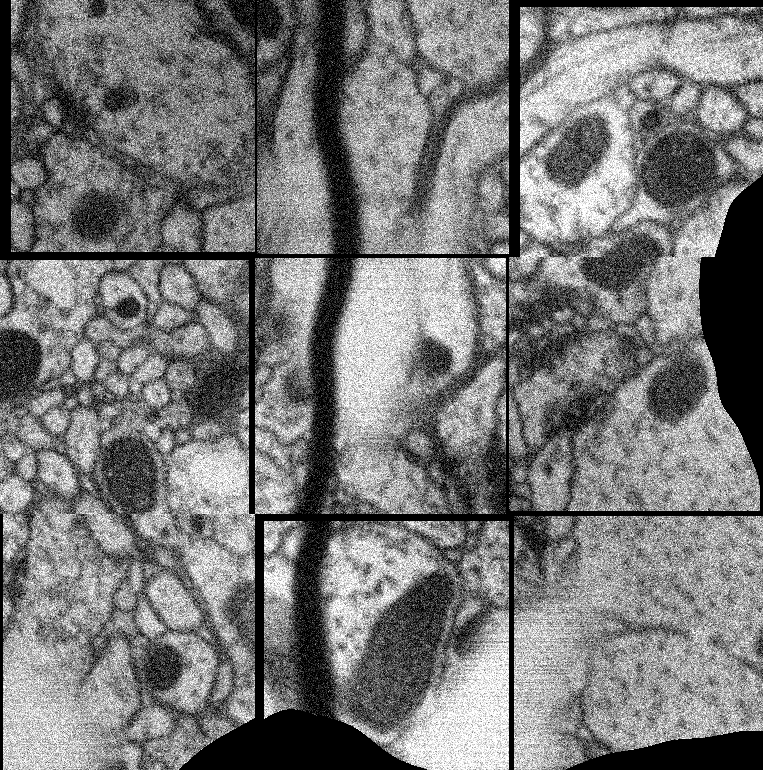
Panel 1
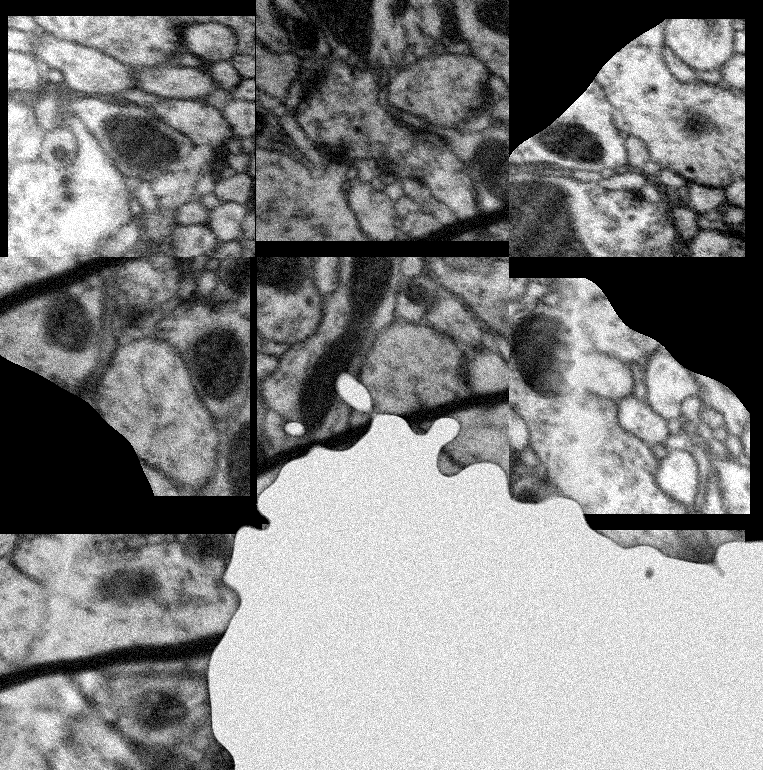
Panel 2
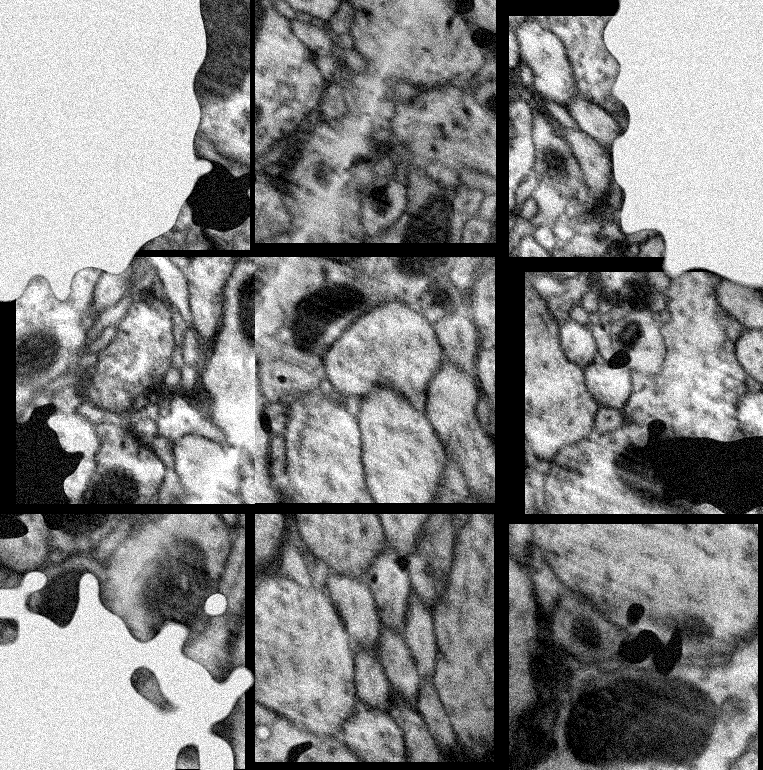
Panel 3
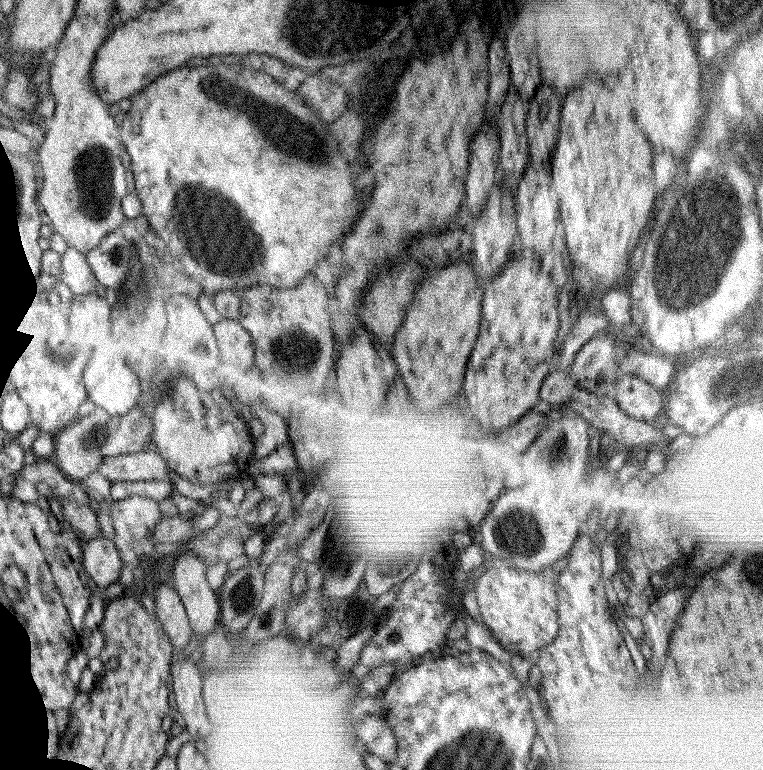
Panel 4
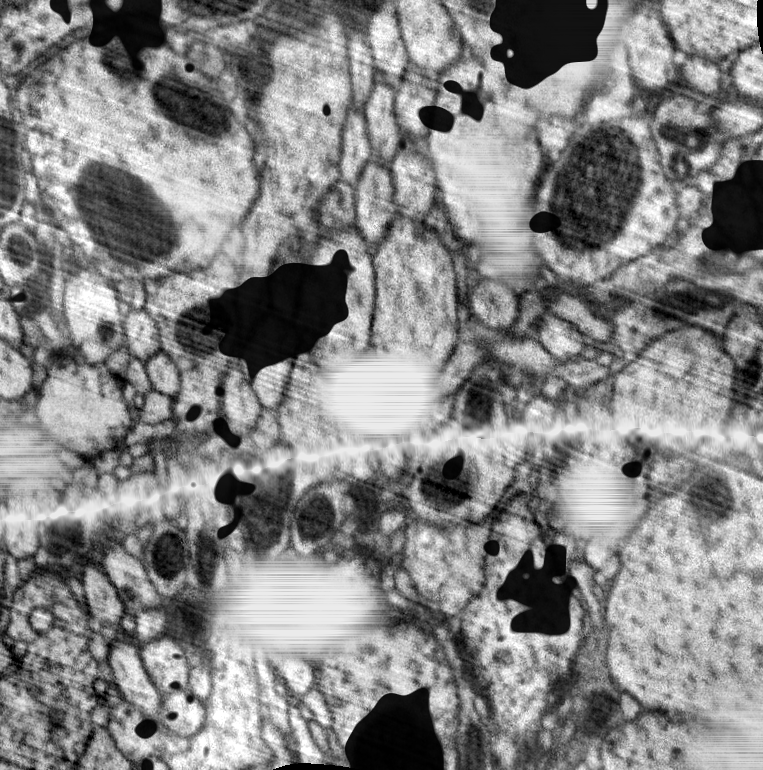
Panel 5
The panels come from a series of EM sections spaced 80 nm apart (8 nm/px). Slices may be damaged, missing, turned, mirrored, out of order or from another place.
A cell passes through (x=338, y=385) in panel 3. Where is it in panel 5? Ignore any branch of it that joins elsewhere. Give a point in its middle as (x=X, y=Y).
(x=321, y=416)

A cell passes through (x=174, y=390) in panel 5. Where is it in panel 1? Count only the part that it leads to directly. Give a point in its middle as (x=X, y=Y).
(x=177, y=285)

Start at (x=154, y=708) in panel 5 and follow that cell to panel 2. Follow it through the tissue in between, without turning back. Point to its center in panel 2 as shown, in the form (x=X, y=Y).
(x=85, y=70)

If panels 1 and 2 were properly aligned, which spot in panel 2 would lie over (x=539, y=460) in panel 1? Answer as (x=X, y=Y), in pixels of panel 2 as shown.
(x=386, y=203)

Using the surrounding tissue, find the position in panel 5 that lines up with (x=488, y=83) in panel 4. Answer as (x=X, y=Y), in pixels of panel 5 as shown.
(x=353, y=52)

